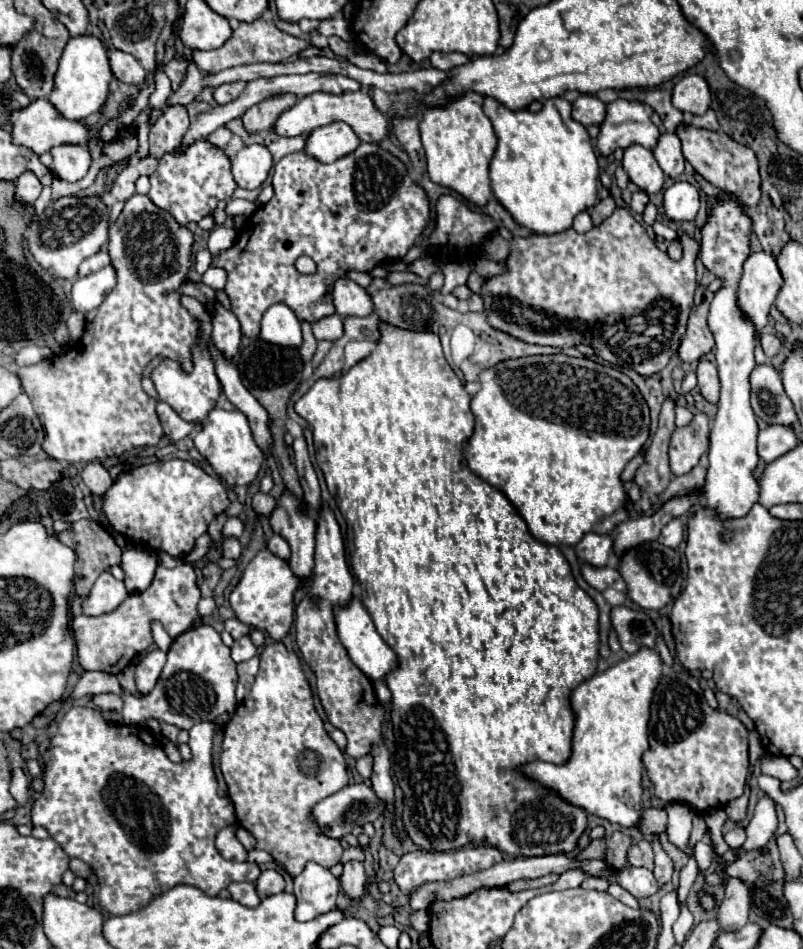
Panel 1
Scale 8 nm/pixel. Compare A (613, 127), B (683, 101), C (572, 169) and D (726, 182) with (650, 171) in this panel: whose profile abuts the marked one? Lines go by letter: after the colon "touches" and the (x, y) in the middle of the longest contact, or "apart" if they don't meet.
A: touches (638, 143)
B: apart
C: apart
D: apart

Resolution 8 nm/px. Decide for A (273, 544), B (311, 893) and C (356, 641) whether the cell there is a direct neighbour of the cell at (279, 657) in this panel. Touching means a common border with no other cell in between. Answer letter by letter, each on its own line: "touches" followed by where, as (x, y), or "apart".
A: apart
B: touches (312, 861)
C: apart

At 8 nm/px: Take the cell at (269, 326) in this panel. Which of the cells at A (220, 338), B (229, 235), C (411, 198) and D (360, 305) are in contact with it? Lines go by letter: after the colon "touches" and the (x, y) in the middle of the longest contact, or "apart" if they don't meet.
A: apart
B: apart
C: touches (270, 307)
D: apart

